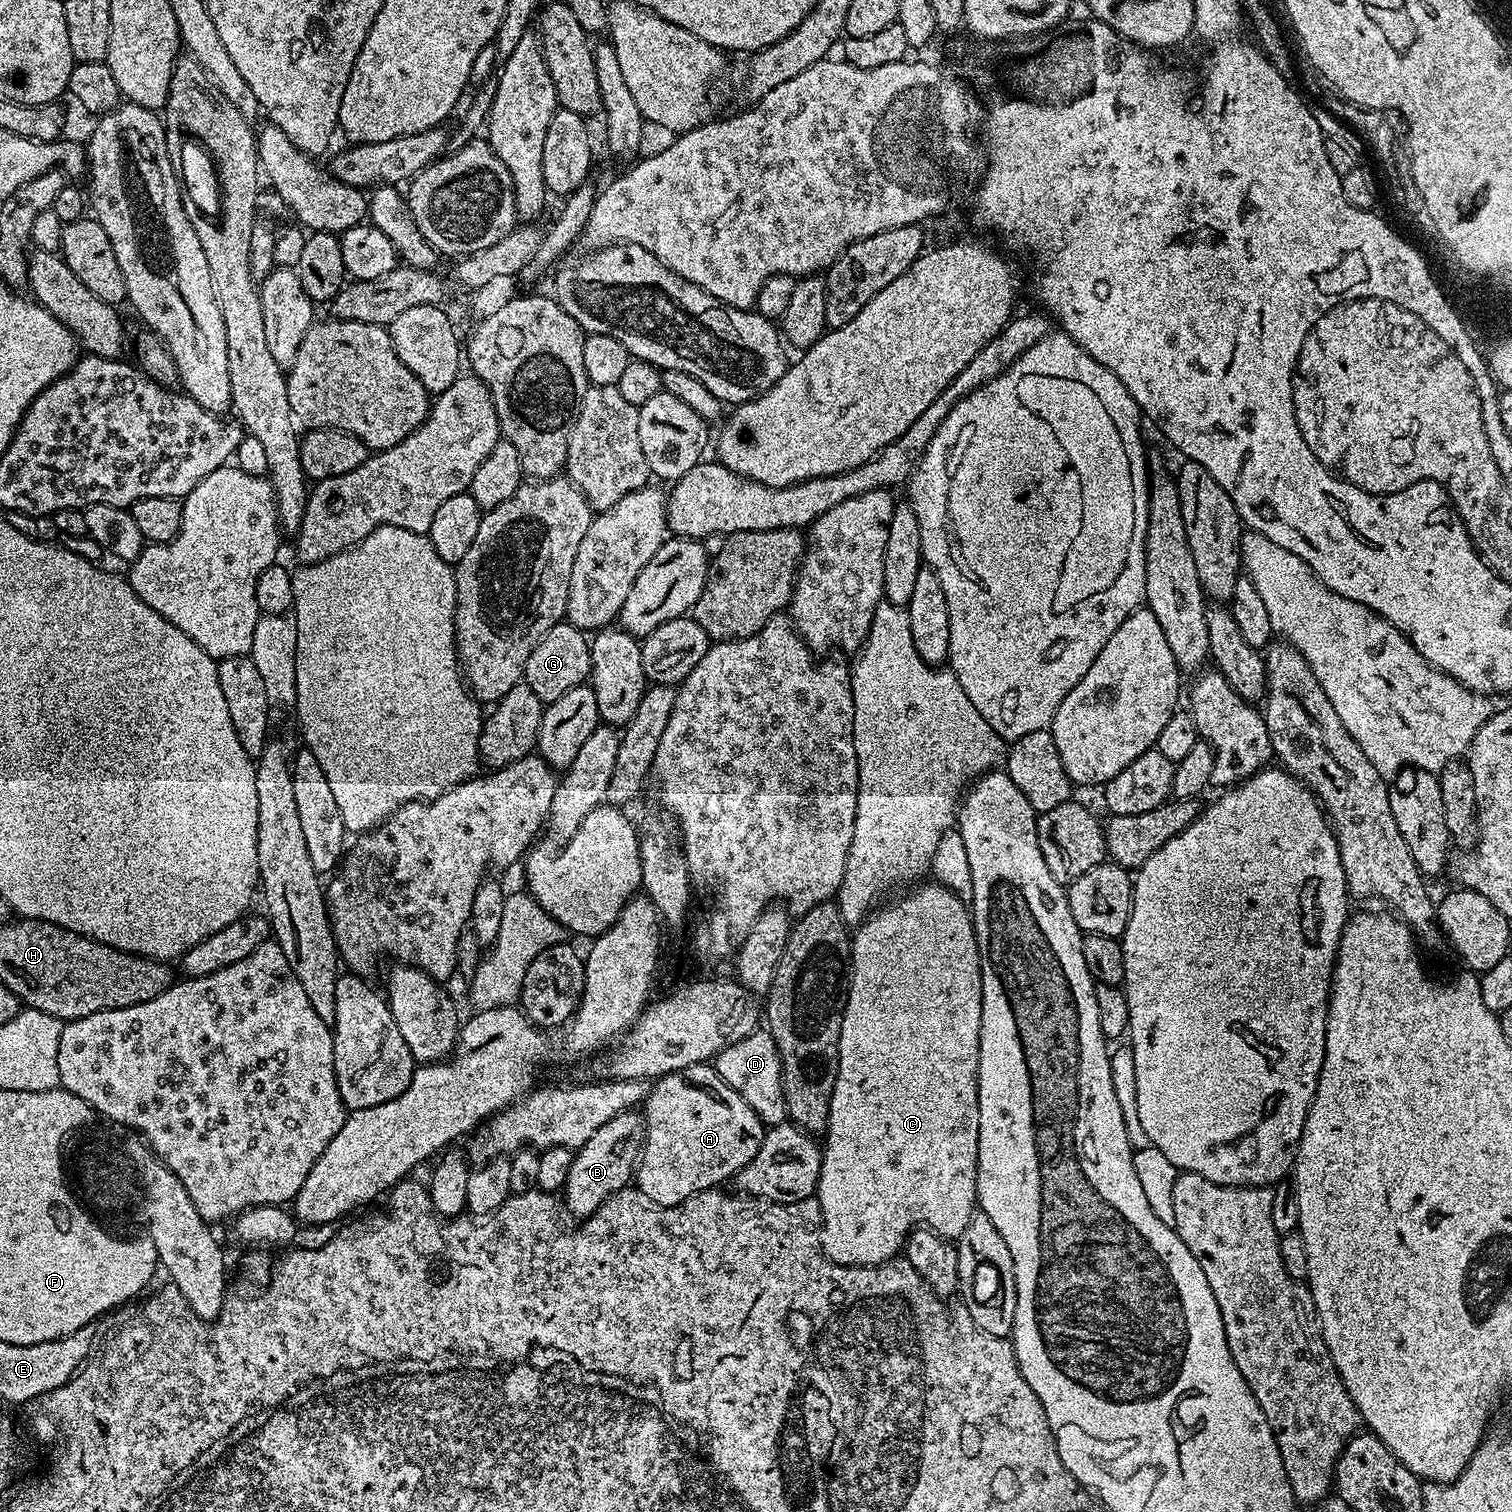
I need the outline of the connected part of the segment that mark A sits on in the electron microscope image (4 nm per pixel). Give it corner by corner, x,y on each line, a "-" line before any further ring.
711,1063
695,1064
689,1068
683,1068
659,1077
644,1099
642,1115
644,1117
644,1151
636,1170
634,1184
642,1194
646,1194
646,1198
650,1198
650,1202
658,1202
658,1206
666,1206
667,1208
675,1204
683,1204
686,1198
690,1198
696,1192
715,1189
717,1186
723,1185
720,1184
723,1180
731,1181
736,1173
742,1170
742,1166
746,1166
746,1162
750,1162
750,1158
754,1158
754,1154
758,1154
758,1146
762,1146
766,1131
766,1126
758,1118
758,1114
754,1114
754,1110
750,1110
750,1106
746,1106
746,1102
734,1089
726,1086
726,1082
722,1082
722,1078
716,1073
716,1069

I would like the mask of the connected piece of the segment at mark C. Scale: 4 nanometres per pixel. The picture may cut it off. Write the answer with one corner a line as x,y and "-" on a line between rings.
929,882
929,884
924,884
924,885
923,885
923,884
924,884
924,883
921,883
921,884
920,884
920,885
919,885
919,886
916,886
916,887
920,887
920,886
921,886
921,888
916,888
916,889
914,889
914,890
913,890
913,892
908,892
908,893
906,893
906,894
905,894
905,896
900,896
900,897
898,897
898,898
897,898
897,900
892,900
892,901
890,901
890,902
889,902
889,904
888,904
888,905
886,905
886,904
887,904
887,903
885,903
885,904
884,904
884,905
883,905
883,906
880,906
880,907
877,907
877,908
876,908
876,909
875,909
875,910
873,910
873,911
871,911
871,912
869,912
869,913
868,913
868,915
867,915
867,917
866,917
866,918
865,918
865,919
863,919
863,920
861,920
861,921
860,921
860,923
859,923
859,924
857,924
857,925
855,925
855,928
854,928
854,931
853,931
853,932
852,932
852,933
851,933
851,936
850,936
850,979
849,979
849,980
848,980
848,981
847,981
847,984
846,984
846,995
845,995
845,997
844,997
844,1013
843,1013
843,1014
842,1014
842,1034
841,1034
841,1035
840,1035
840,1041
839,1041
839,1042
838,1042
838,1074
837,1074
837,1075
836,1075
836,1081
835,1081
835,1082
834,1082
834,1094
833,1094
833,1095
832,1095
832,1097
831,1097
831,1098
830,1098
830,1114
829,1114
829,1115
828,1115
828,1127
827,1127
827,1129
826,1129
826,1135
825,1135
825,1136
824,1136
824,1137
823,1137
823,1139
824,1139
824,1138
825,1138
825,1140
822,1140
822,1170
821,1170
821,1171
820,1171
820,1184
819,1184
819,1185
818,1185
818,1187
816,1187
816,1196
817,1196
817,1197
818,1197
818,1203
819,1203
819,1206
820,1206
820,1215
819,1215
819,1219
820,1219
820,1220
821,1220
821,1221
822,1221
822,1224
823,1224
823,1220
824,1220
824,1245
822,1245
822,1251
823,1251
823,1253
824,1253
824,1255
825,1255
825,1256
827,1256
827,1257
828,1257
828,1259
830,1259
830,1260
833,1260
833,1261
834,1261
834,1262
835,1262
835,1264
843,1264
843,1265
845,1265
845,1266
875,1266
875,1265
877,1265
877,1264
884,1264
884,1263
885,1263
885,1262
887,1262
887,1260
891,1260
891,1259
893,1259
893,1257
895,1257
895,1256
896,1256
896,1255
897,1255
897,1253
899,1253
899,1252
900,1252
900,1251
901,1251
901,1249
903,1249
903,1246
904,1246
904,1241
905,1241
905,1239
906,1239
906,1237
907,1237
907,1235
908,1235
908,1233
909,1233
909,1232
911,1232
911,1231
912,1231
912,1229
913,1229
913,1228
915,1228
915,1227
917,1227
917,1226
923,1226
923,1227
925,1227
925,1228
930,1228
930,1229
932,1229
932,1231
933,1231
933,1232
936,1232
936,1233
938,1233
938,1235
939,1235
939,1236
946,1236
946,1237
949,1237
949,1238
960,1238
960,1237
963,1237
963,1235
964,1235
964,1231
965,1231
965,1230
966,1230
966,1226
967,1226
967,1225
968,1225
968,1223
969,1223
969,1222
970,1222
970,1218
971,1218
971,1217
972,1217
972,1213
973,1213
973,1212
975,1212
975,1211
977,1211
977,1208
978,1208
978,1201
977,1201
977,1198
976,1198
976,1163
977,1163
977,1162
978,1162
978,1058
979,1058
979,1057
980,1057
980,1027
981,1027
981,1026
982,1026
982,970
981,970
981,969
980,969
980,955
979,955
979,954
978,954
978,942
977,942
977,941
976,941
976,935
975,935
975,934
974,934
974,926
973,926
973,925
972,925
972,913
971,913
971,911
970,911
970,908
969,908
969,905
968,905
968,904
967,904
967,903
965,903
965,901
963,901
963,900
961,900
961,899
960,899
960,897
958,897
958,896
955,896
955,894
954,894
954,893
952,893
952,891
950,891
950,889
948,889
948,888
944,888
944,887
943,887
943,886
941,886
941,884
937,884
937,883
935,883
935,882

